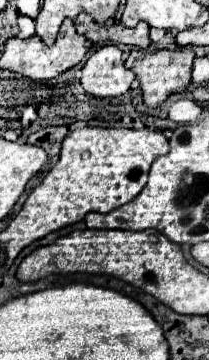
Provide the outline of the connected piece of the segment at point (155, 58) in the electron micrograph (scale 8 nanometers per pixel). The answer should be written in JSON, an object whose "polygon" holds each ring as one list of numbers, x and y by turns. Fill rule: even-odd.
{"polygon":[[183,47,177,51,131,51,125,67,131,69,139,83,141,83,141,93,143,93,143,101,147,107,157,107,161,105,171,93,179,93,183,89,187,89,187,85,191,83,191,63,193,63,193,49,191,47]]}

